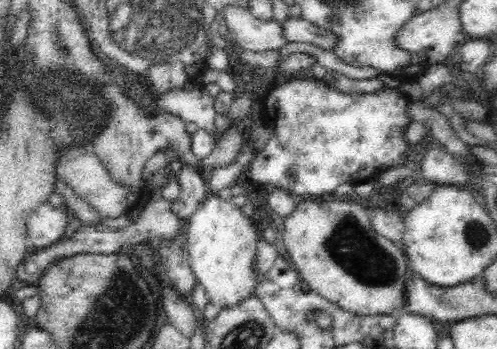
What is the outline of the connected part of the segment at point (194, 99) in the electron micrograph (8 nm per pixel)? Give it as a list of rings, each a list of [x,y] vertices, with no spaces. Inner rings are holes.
[[[196,87],[193,91],[184,91],[183,88],[175,88],[165,92],[155,99],[156,108],[179,117],[183,122],[195,123],[201,129],[207,130],[215,143],[221,139],[215,127],[214,96],[210,95],[208,88]]]

